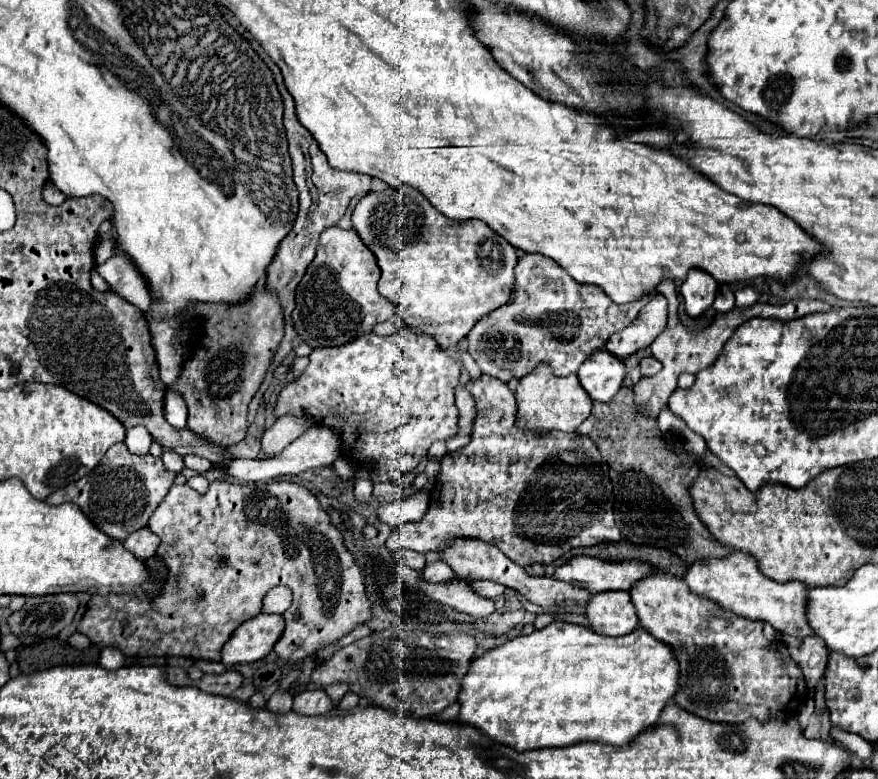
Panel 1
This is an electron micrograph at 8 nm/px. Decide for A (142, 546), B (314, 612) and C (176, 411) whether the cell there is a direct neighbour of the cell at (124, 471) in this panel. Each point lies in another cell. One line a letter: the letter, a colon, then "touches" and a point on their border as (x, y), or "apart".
A: touches (134, 531)
B: touches (158, 505)
C: apart

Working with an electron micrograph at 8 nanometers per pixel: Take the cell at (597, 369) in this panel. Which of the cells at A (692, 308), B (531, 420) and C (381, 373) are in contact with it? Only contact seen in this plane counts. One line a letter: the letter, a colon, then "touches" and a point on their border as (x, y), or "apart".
A: apart
B: touches (583, 387)
C: apart

